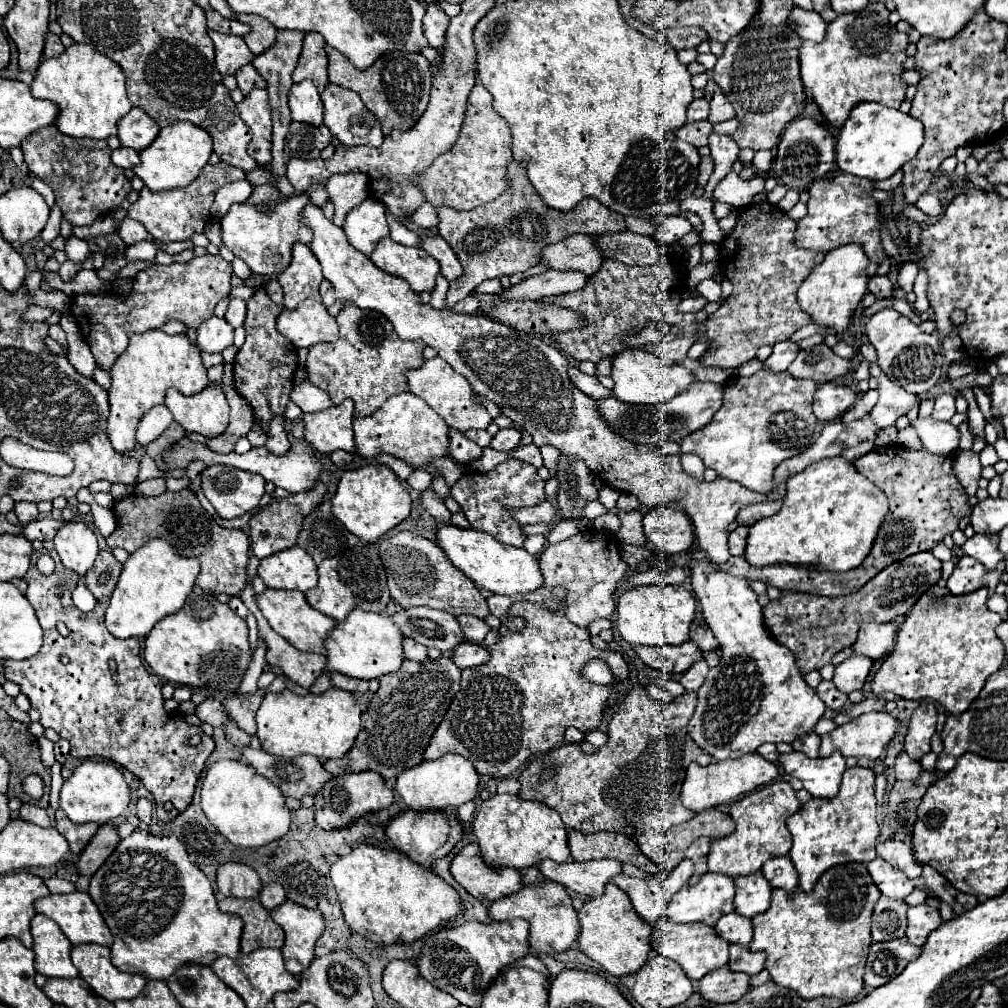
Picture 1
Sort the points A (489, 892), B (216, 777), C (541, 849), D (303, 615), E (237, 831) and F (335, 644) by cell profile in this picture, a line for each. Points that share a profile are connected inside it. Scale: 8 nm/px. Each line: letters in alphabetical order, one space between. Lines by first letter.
A
B E
C
D
F

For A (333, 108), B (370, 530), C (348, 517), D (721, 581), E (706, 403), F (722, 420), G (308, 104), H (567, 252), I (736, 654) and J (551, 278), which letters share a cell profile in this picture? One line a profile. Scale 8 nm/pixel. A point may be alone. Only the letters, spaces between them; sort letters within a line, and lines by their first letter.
A
B C
D I
E
F
G
H
J

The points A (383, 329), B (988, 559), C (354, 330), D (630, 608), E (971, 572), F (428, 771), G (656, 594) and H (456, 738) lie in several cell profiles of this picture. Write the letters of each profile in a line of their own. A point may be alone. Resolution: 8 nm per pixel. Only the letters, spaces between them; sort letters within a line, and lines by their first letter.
A C
B
D G
E
F
H

